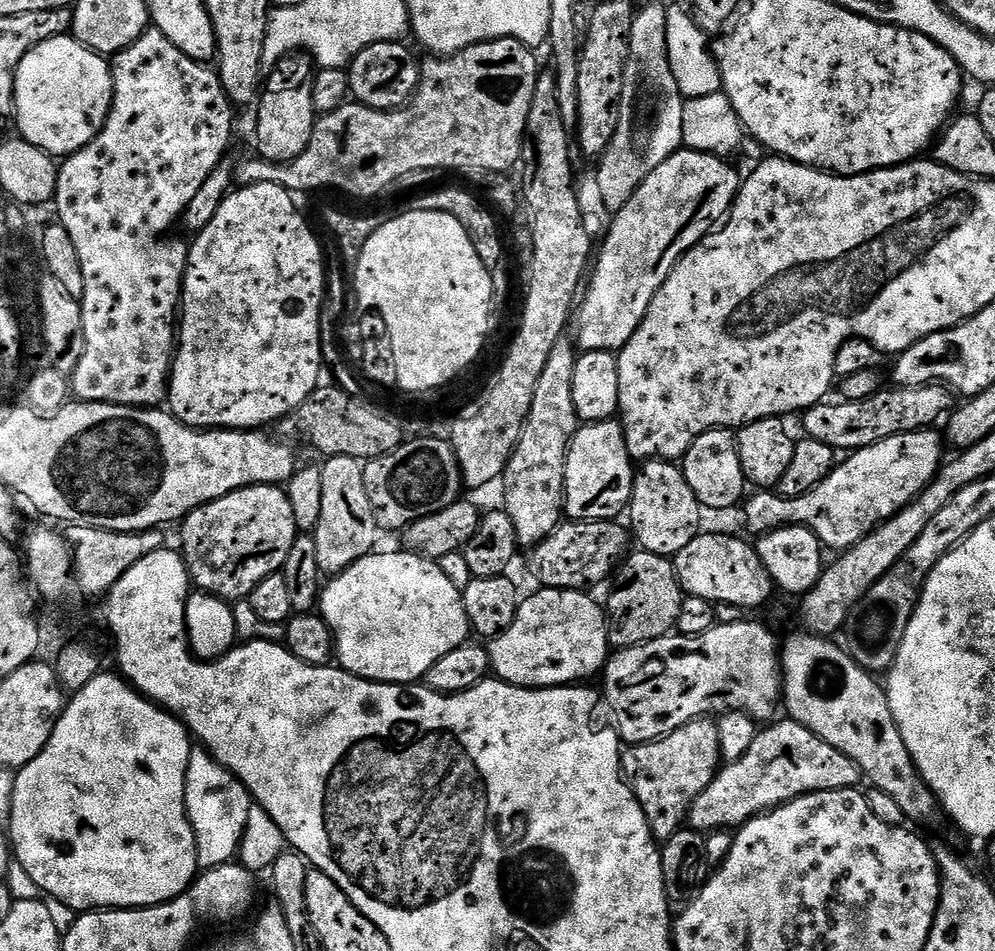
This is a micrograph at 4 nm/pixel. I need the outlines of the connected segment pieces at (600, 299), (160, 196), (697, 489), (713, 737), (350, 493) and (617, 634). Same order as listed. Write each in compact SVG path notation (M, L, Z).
M676 152L650 173L621 212L611 217L608 237L595 253L595 264L574 316L574 340L580 352L624 348L677 262L732 211L742 176L724 158L711 152Z
M149 27L142 33L138 42L134 42L126 50L116 53L111 61L112 69L112 109L102 126L102 130L82 150L67 157L59 165L56 174L56 205L55 219L66 226L66 234L70 234L70 242L78 254L80 263L80 283L82 293L79 297L80 313L82 314L82 334L84 349L80 360L70 373L70 392L77 401L106 402L131 408L154 408L165 403L168 395L168 381L172 374L172 361L178 343L178 309L182 304L184 291L184 271L188 265L189 245L180 240L160 240L175 224L181 223L184 211L194 202L194 194L202 190L202 182L210 178L210 174L225 159L224 151L232 140L232 111L234 105L224 92L219 75L212 72L207 63L190 58L166 38L156 27Z
M712 428L703 432L689 446L682 458L682 467L686 482L690 482L690 490L694 490L694 498L698 498L701 509L713 508L716 512L724 512L745 499L746 481L742 462L736 445L736 432L730 428Z
M711 719L692 720L686 726L663 736L661 740L653 740L650 744L637 744L629 747L622 756L622 775L631 786L633 794L644 811L644 821L650 826L653 837L657 841L668 840L680 824L685 823L690 806L706 790L706 786L716 777L722 767L720 747L718 746L718 730Z
M329 456L323 461L322 476L322 508L314 531L318 546L318 566L325 577L331 578L345 572L354 562L369 555L377 547L378 529L374 522L374 510L370 510L370 498L366 494L364 481L364 464L353 456Z
M643 550L634 552L619 565L614 576L616 585L606 603L608 642L616 650L633 648L669 635L678 622L678 610L682 610L686 595L678 582L675 563L669 557Z

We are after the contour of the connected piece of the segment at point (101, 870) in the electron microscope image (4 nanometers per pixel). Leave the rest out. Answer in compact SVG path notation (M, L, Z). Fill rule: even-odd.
M101 674L86 686L86 690L75 693L67 701L60 713L50 742L25 768L15 773L16 785L12 788L12 828L10 843L17 865L24 867L24 872L45 892L45 897L61 900L66 906L83 914L93 910L115 910L118 908L149 908L155 904L167 904L192 887L192 881L198 875L196 867L196 839L188 821L188 811L184 805L186 790L186 770L190 754L194 747L193 737L183 722L170 712L164 711L159 704L152 703L146 696L140 695L123 676Z

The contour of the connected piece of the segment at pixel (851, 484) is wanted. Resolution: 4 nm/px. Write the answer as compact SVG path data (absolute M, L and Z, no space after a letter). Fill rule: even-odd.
M936 430L907 432L874 442L874 446L859 448L841 459L821 484L798 498L786 498L775 490L753 491L742 504L744 524L755 534L797 524L811 530L825 549L852 548L880 521L900 512L936 477L944 448L945 441Z

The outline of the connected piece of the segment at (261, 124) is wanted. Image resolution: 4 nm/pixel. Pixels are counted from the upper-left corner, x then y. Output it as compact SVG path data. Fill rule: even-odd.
M293 54L284 56L267 73L266 83L258 96L260 109L256 112L256 152L255 155L272 164L289 164L306 146L310 146L310 134L314 134L314 126L318 113L314 110L314 94L312 93L312 77L314 75L314 61L307 54Z

